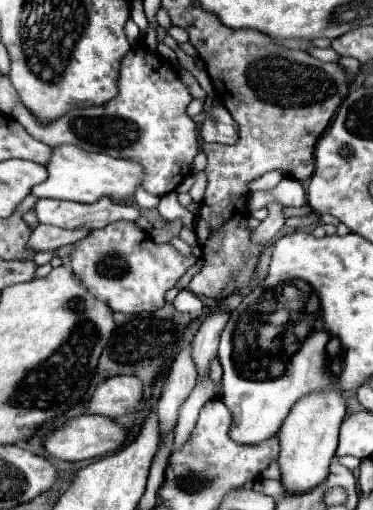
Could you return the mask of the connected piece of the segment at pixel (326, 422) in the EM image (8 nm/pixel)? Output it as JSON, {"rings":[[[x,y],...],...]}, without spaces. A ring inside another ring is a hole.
{"rings":[[[343,390],[311,392],[295,402],[283,426],[279,428],[279,466],[281,482],[289,494],[299,494],[321,484],[329,474],[329,464],[335,456],[339,426],[347,414]]]}

